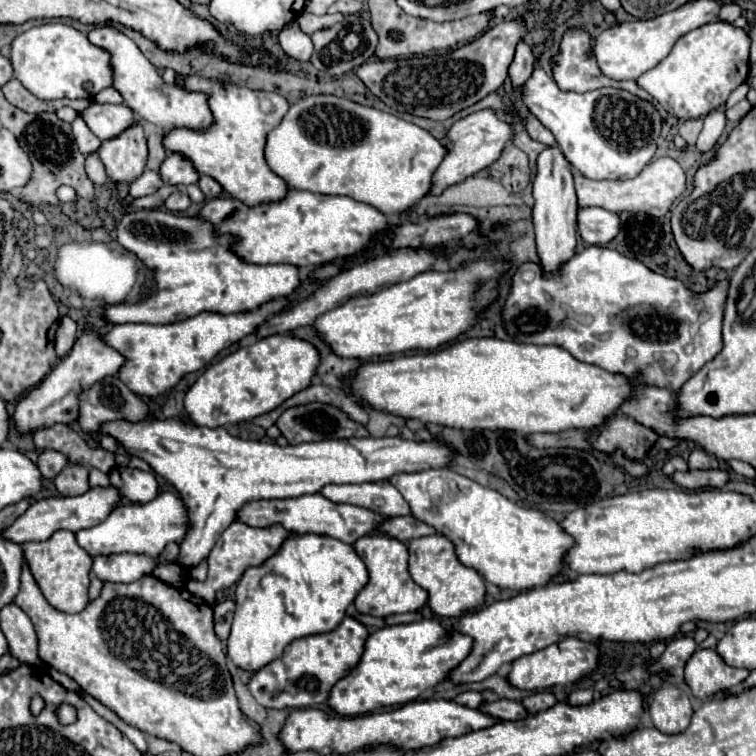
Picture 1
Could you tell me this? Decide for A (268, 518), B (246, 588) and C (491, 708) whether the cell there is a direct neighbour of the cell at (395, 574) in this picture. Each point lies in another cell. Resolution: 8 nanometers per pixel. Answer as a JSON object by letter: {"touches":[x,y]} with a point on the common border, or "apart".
{"A":{"touches":[363,536]},"B":{"touches":[367,572]},"C":"apart"}

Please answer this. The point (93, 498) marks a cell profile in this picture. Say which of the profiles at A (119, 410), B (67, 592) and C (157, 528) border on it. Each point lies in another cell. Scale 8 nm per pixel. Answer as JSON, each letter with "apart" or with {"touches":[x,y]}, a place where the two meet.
{"A":"apart","B":{"touches":[50,536]},"C":{"touches":[97,523]}}

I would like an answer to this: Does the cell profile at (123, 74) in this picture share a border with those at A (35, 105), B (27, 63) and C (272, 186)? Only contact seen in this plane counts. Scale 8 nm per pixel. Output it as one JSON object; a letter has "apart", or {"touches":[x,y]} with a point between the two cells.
{"A":"apart","B":{"touches":[105,52]},"C":{"touches":[188,91]}}

